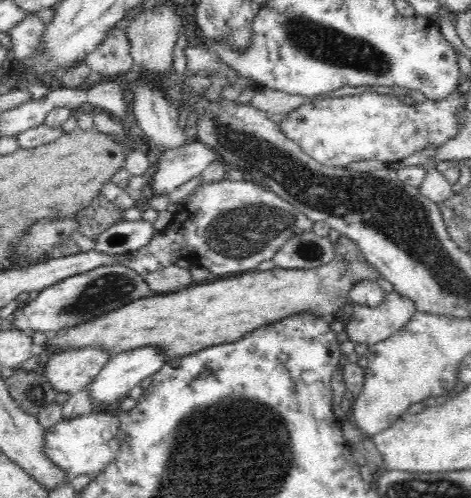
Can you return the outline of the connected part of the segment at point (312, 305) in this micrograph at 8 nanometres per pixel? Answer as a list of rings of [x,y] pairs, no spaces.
[[[339,236],[339,240],[334,246],[335,258],[329,264],[323,264],[317,268],[287,270],[276,266],[273,270],[265,270],[265,272],[249,271],[221,280],[216,279],[215,282],[211,282],[210,279],[207,282],[194,283],[181,291],[155,294],[152,297],[134,300],[121,308],[116,308],[113,312],[97,316],[95,320],[89,320],[79,324],[79,326],[71,326],[71,328],[66,328],[66,330],[49,336],[44,350],[52,349],[51,356],[53,356],[53,354],[59,354],[59,352],[69,350],[69,348],[81,349],[87,346],[97,346],[111,352],[112,355],[116,355],[135,350],[135,348],[151,346],[164,352],[164,360],[167,362],[200,352],[212,345],[235,343],[237,340],[243,340],[243,336],[249,336],[257,328],[263,328],[267,324],[273,324],[275,320],[283,320],[287,316],[295,316],[301,312],[331,319],[332,312],[341,310],[347,304],[349,293],[354,285],[362,281],[377,281],[381,277],[376,268],[365,260],[365,256],[360,252],[358,245],[354,244],[354,241],[347,236]]]

